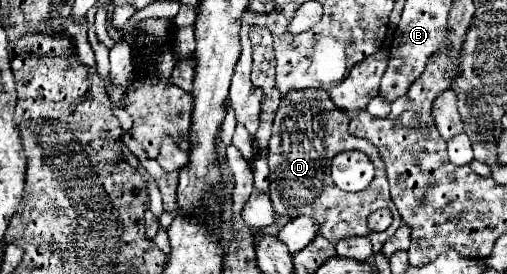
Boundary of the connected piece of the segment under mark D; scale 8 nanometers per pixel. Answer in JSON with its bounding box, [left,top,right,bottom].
[268,89,402,251]

